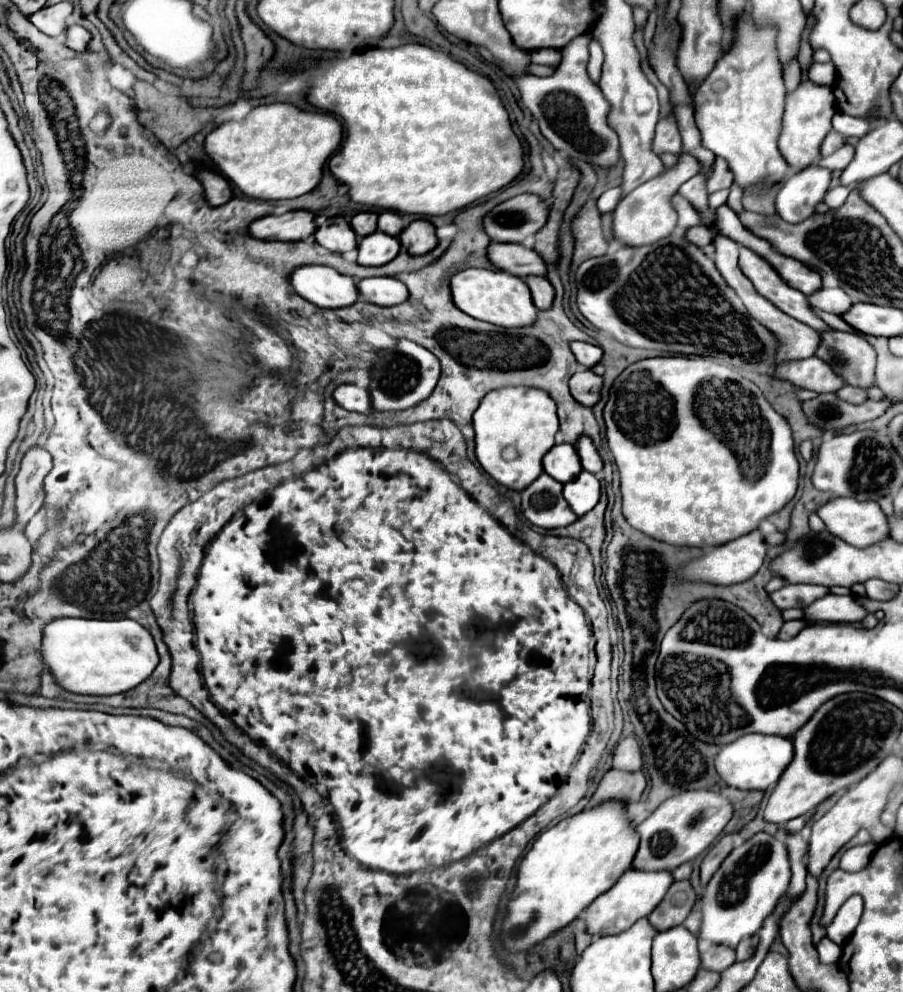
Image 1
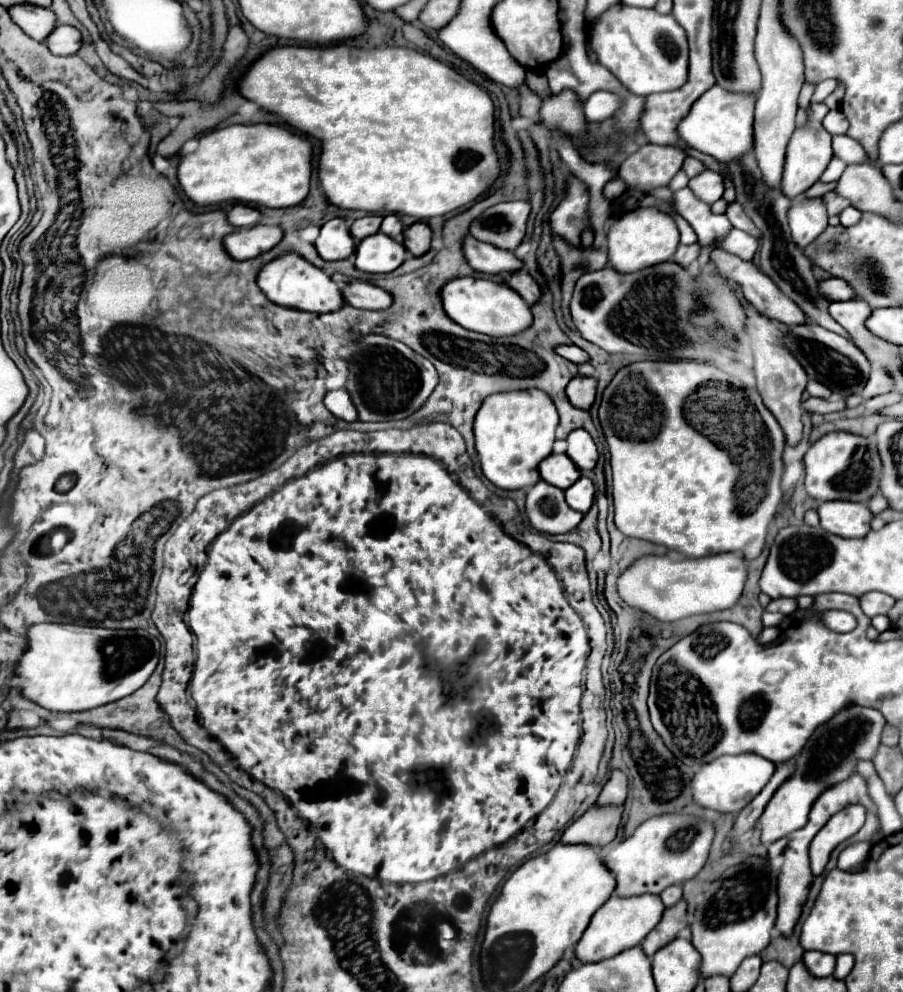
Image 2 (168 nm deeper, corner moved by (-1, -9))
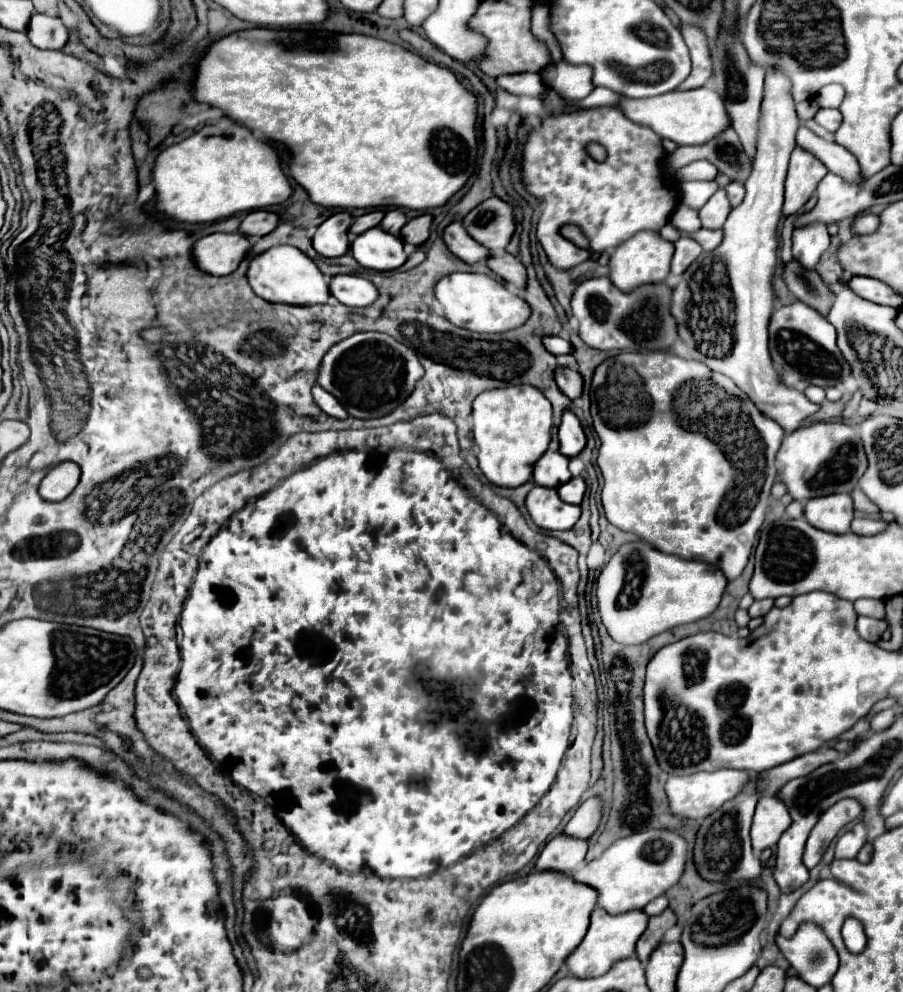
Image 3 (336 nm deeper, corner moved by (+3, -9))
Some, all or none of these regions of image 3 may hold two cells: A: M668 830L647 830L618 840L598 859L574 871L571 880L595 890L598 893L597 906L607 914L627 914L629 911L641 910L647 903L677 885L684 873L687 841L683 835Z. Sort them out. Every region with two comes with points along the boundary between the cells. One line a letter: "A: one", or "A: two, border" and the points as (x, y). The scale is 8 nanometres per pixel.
A: one

